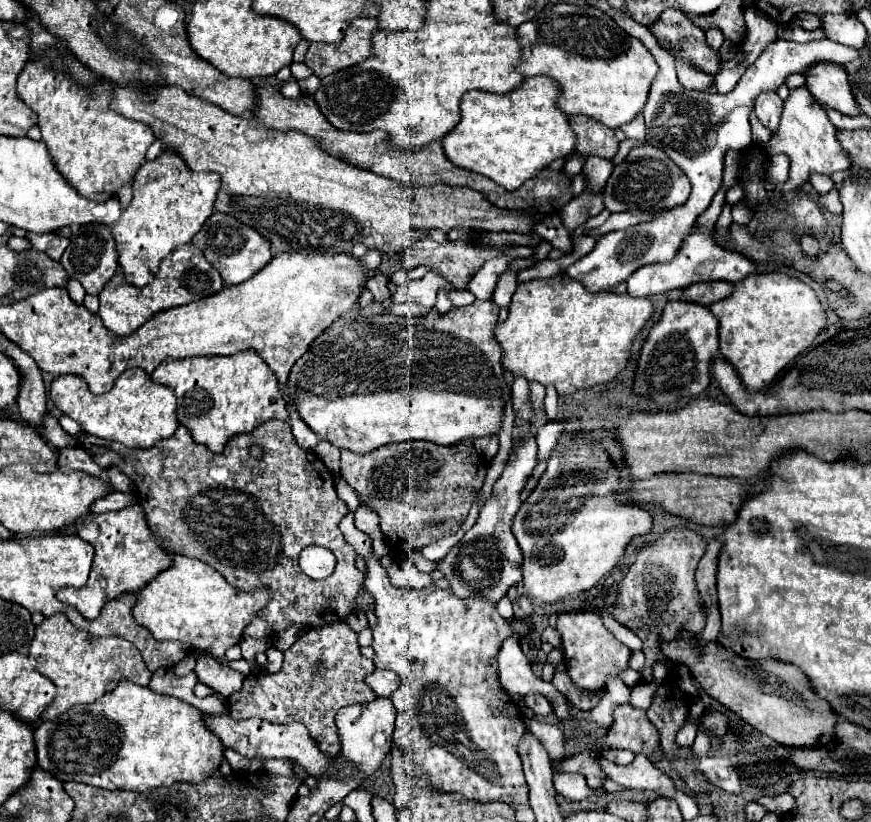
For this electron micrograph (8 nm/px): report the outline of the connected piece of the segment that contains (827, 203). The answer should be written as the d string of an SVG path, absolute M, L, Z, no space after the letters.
M831 189L829 193L821 195L821 203L827 211L831 213L841 213L841 201L839 201L839 191L837 189Z

